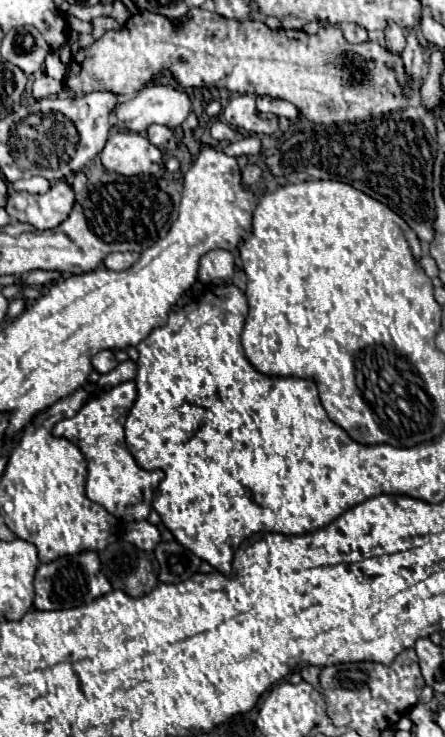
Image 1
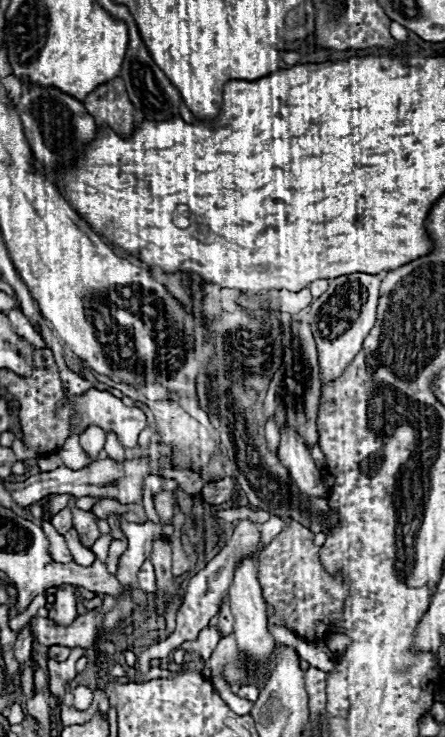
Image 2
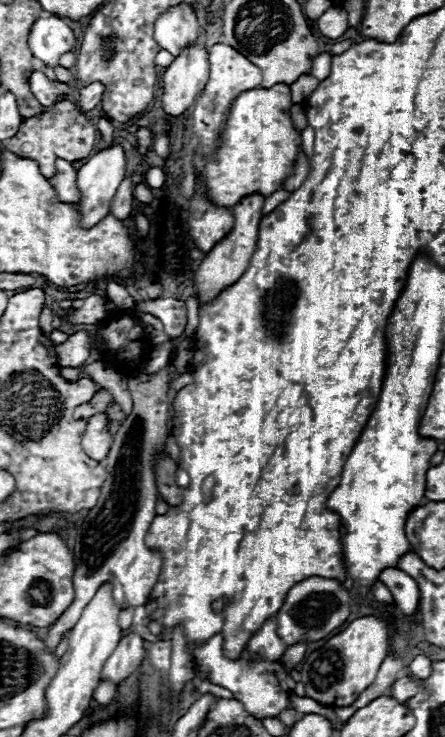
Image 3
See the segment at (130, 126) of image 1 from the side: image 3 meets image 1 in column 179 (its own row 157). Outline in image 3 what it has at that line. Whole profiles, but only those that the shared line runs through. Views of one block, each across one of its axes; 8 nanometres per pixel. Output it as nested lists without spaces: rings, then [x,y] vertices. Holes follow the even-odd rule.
[[[114,144],[106,150],[100,150],[98,154],[90,156],[82,168],[78,170],[78,188],[82,192],[82,200],[78,202],[78,210],[84,216],[84,226],[94,226],[98,224],[108,212],[110,212],[110,204],[114,200],[114,194],[120,186],[120,182],[126,176],[126,154],[124,148],[120,144]]]

